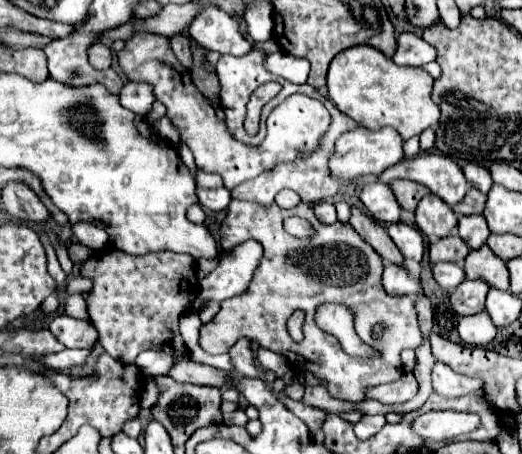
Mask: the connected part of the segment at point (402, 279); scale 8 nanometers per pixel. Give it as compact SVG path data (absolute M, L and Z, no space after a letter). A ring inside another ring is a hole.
M385 264L383 272L383 286L387 294L417 294L421 292L421 282L409 274L407 268L395 266L395 264Z

